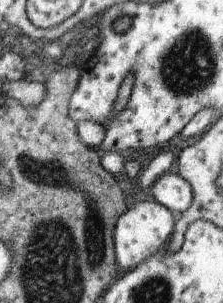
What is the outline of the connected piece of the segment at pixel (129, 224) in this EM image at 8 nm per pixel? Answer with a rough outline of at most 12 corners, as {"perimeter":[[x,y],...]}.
{"perimeter":[[137,202],[113,230],[120,271],[166,246],[176,216]]}

